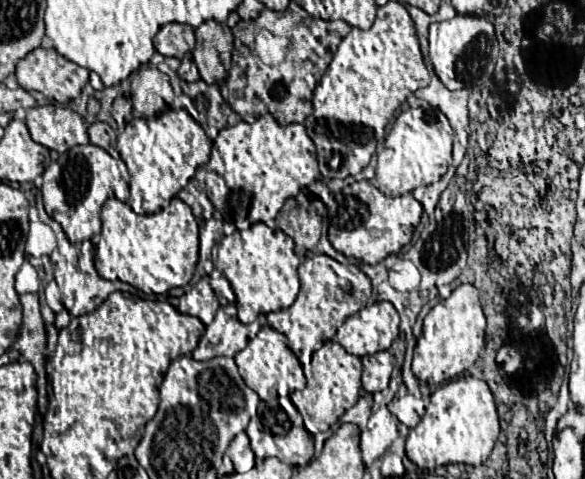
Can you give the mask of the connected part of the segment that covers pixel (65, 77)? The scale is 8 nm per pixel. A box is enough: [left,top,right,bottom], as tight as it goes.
[17,48,89,102]

